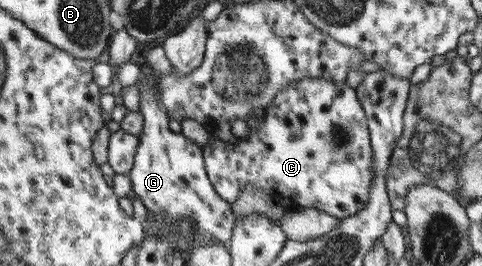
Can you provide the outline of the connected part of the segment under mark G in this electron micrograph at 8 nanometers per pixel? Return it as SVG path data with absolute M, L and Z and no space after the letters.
M146 61L141 68L144 68L144 75L139 77L136 85L139 88L140 99L140 114L143 116L143 130L139 138L139 144L135 150L135 162L132 170L129 173L132 179L132 191L134 197L139 198L142 204L147 208L147 212L164 211L170 215L180 215L184 219L188 219L196 232L194 235L208 235L220 241L228 242L232 236L232 228L236 214L234 214L231 202L222 199L215 191L213 182L209 179L208 170L205 168L204 152L200 146L194 144L184 136L180 131L174 132L170 128L170 116L167 114L162 105L160 105L160 95L158 95L158 75L154 73L154 65Z

